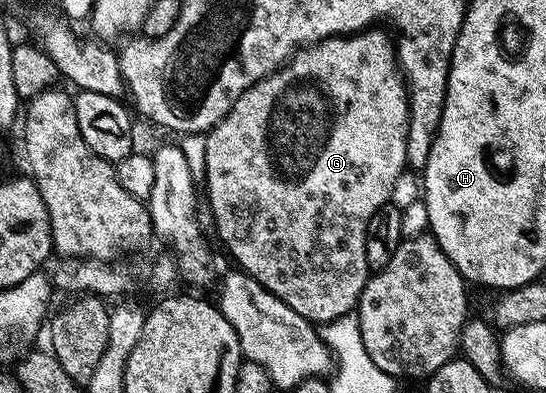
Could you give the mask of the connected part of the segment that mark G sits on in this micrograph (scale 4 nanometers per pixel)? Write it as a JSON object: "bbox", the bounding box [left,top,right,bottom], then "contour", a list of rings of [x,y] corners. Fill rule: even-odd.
{"bbox":[205,26,410,326],"contour":[[[371,26],[361,34],[343,34],[341,36],[329,36],[326,40],[320,40],[317,44],[299,47],[298,51],[282,65],[277,68],[271,76],[265,76],[253,84],[248,90],[244,90],[240,94],[240,98],[236,98],[236,102],[232,106],[232,110],[228,110],[228,114],[220,121],[216,127],[211,128],[205,133],[206,140],[206,182],[210,190],[210,208],[214,211],[214,224],[218,227],[218,236],[222,239],[222,244],[227,248],[229,259],[234,260],[241,271],[247,272],[252,278],[256,278],[256,282],[260,282],[260,286],[264,286],[272,294],[276,294],[276,298],[280,298],[288,306],[292,306],[292,310],[296,310],[296,314],[300,314],[306,320],[313,322],[315,325],[323,326],[329,320],[338,320],[341,316],[346,316],[355,311],[358,307],[358,299],[364,290],[368,279],[368,273],[371,271],[366,261],[366,227],[372,218],[372,214],[376,214],[376,210],[380,210],[391,199],[390,196],[394,192],[394,187],[398,184],[398,179],[402,176],[402,171],[407,171],[406,162],[406,139],[408,138],[408,126],[410,125],[410,94],[406,87],[406,78],[402,74],[402,69],[398,66],[398,53],[396,51],[395,41],[392,39],[389,31],[381,32],[381,27]]]}

